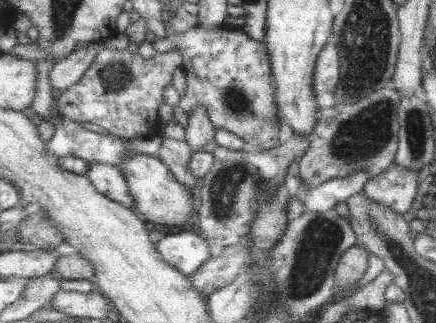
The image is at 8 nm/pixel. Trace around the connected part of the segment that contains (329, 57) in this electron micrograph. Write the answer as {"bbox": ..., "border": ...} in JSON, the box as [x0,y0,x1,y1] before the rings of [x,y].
{"bbox":[312,38,340,110],"border":[[[334,38],[326,40],[324,48],[316,56],[312,78],[314,78],[312,80],[312,92],[314,92],[318,108],[320,110],[332,108],[336,104],[334,92],[336,92],[336,84],[340,80],[340,60],[338,60]]]}

